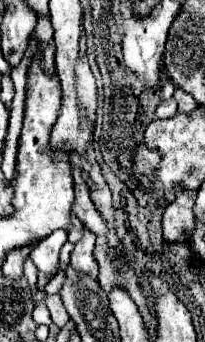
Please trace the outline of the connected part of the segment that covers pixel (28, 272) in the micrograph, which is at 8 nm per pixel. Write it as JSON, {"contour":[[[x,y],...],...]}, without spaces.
{"contour":[[[29,257],[24,262],[23,268],[24,268],[24,277],[28,281],[31,294],[32,294],[32,298],[33,298],[34,304],[36,305],[35,296],[38,291],[37,289],[37,269]]]}

